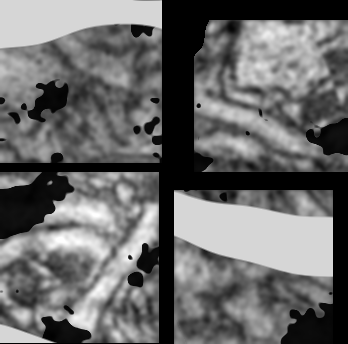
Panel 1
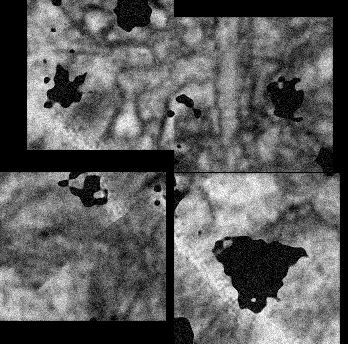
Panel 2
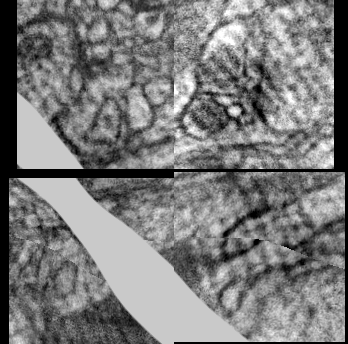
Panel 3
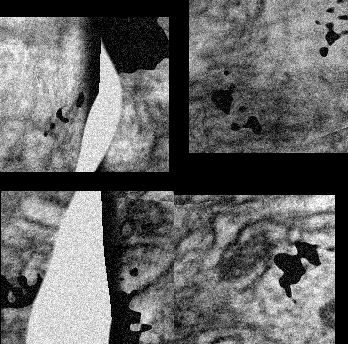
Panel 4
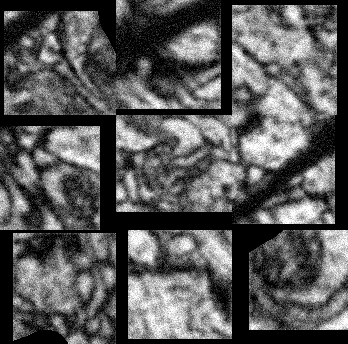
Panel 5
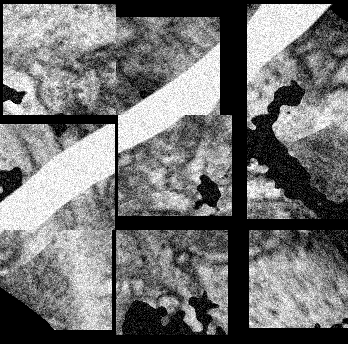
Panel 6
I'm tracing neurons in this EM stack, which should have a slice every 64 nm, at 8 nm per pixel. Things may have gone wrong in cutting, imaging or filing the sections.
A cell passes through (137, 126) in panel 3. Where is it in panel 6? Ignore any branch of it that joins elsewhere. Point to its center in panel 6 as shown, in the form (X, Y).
(256, 187)

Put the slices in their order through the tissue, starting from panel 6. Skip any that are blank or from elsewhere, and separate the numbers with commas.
6, 4, 1, 2, 5, 3

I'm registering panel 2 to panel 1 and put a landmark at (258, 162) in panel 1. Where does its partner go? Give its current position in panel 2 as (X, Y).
(49, 225)

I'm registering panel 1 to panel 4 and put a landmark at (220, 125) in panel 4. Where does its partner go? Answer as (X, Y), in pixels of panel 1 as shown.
(99, 33)

